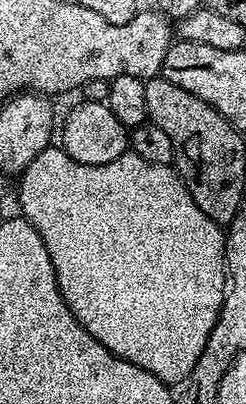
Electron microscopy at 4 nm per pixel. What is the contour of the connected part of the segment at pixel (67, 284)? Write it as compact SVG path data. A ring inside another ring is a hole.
M50 146L44 148L35 158L35 162L31 162L31 166L27 166L24 172L20 173L19 180L21 180L21 185L17 188L17 200L21 203L20 215L24 217L24 219L29 220L31 226L35 226L35 230L39 230L39 238L43 238L43 246L47 246L47 254L51 254L51 266L55 266L55 278L59 282L59 290L63 294L63 298L67 302L71 314L75 314L75 318L84 326L87 330L87 334L91 334L91 338L103 342L103 346L107 346L107 350L111 350L111 354L115 354L119 358L123 358L143 370L147 370L151 374L155 374L155 378L159 378L165 384L177 386L185 381L191 374L195 362L199 362L199 354L203 354L203 346L207 346L207 338L211 338L211 330L219 318L219 310L223 306L223 298L227 294L225 290L225 282L227 279L225 275L225 232L223 231L222 225L216 224L211 218L207 218L207 214L203 214L203 210L199 210L199 206L195 206L195 198L191 198L187 186L181 181L181 177L177 175L172 167L155 166L151 162L139 158L139 154L128 150L119 158L115 158L115 162L107 162L106 164L84 164L83 162L75 162L72 160L64 148L60 146Z

